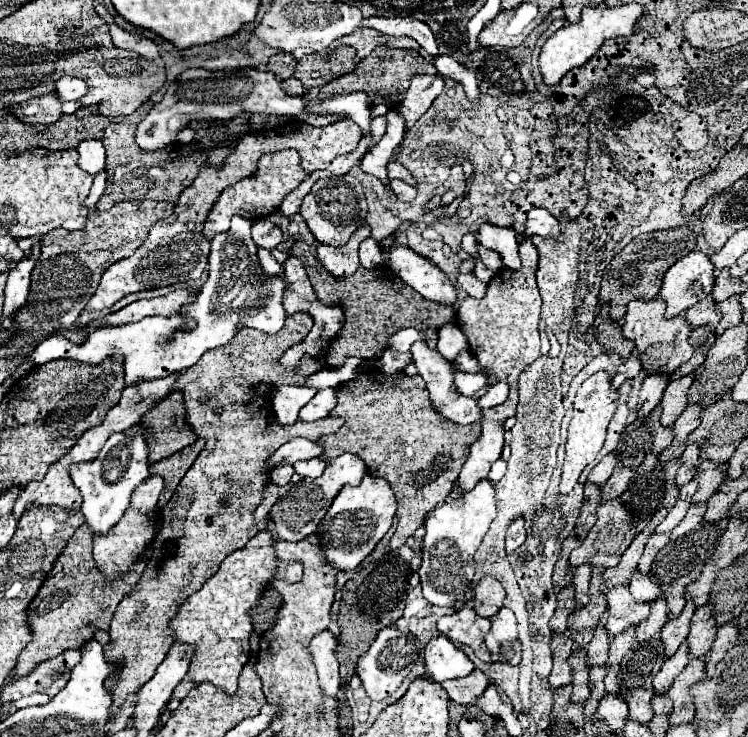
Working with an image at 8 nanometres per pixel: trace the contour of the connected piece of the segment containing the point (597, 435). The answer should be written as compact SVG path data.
M606 372L592 374L580 388L574 400L574 416L568 426L568 442L566 442L566 458L562 466L562 480L560 480L560 494L572 492L572 488L578 482L580 472L596 458L600 452L604 438L606 438L606 426L616 410L618 392L610 388L610 376Z

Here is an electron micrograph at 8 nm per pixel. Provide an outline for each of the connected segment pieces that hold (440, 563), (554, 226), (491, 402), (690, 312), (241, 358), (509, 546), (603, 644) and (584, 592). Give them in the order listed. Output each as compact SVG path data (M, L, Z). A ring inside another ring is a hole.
M482 478L472 490L466 490L456 500L446 500L428 512L424 520L426 534L422 538L420 586L424 598L436 606L450 606L460 610L470 598L470 580L474 576L474 552L480 546L490 522L496 518L494 484Z
M532 208L528 212L528 222L526 222L526 234L528 236L542 236L542 238L550 238L556 240L562 236L562 228L560 222L544 208Z
M498 382L494 386L488 388L488 392L480 398L480 406L482 408L492 408L492 406L498 406L506 400L508 396L508 384L506 382Z
M706 296L702 302L688 308L684 312L684 318L692 328L696 328L696 326L712 326L714 328L722 316L720 316L720 312L716 312L716 304L712 302L712 298Z
M304 312L288 316L280 334L270 336L244 328L228 344L208 350L194 366L178 374L172 392L182 392L188 426L196 436L206 440L206 446L162 510L162 528L152 542L150 562L142 578L114 612L108 630L110 642L104 646L106 662L118 666L104 682L112 694L112 718L128 696L136 694L140 686L152 678L158 664L166 658L172 646L172 638L168 638L168 618L176 614L180 602L200 590L200 586L216 574L220 562L258 532L252 514L262 500L260 490L268 480L266 470L262 470L264 456L272 454L290 438L308 436L316 442L320 436L332 434L344 424L342 418L324 418L316 422L298 420L294 426L276 426L274 414L266 418L254 416L256 410L268 406L274 388L282 384L302 386L306 376L324 366L324 360L314 358L302 358L300 366L292 370L278 366L280 354L300 342L310 328L312 316ZM200 558L204 558L204 562L208 560L208 564L200 564Z
M514 520L506 532L506 554L512 554L518 546L522 546L526 540L526 528L524 520Z
M598 624L594 638L590 640L588 650L586 650L586 664L588 668L604 666L606 660L608 660L608 634L606 634L604 624Z
M582 564L574 570L574 580L572 580L572 586L576 590L576 600L580 604L586 604L588 602L588 584L590 584L590 574L592 574L592 566L588 564Z

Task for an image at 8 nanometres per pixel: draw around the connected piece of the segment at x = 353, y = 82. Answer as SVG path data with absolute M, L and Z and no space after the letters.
M376 48L372 50L372 56L366 56L356 64L356 68L350 74L344 74L320 88L312 88L304 94L308 100L316 98L330 98L332 94L346 94L346 92L366 92L370 98L370 104L384 104L388 108L396 108L408 90L410 78L414 74L436 74L436 68L432 66L430 58L424 58L418 50L398 50L398 48Z

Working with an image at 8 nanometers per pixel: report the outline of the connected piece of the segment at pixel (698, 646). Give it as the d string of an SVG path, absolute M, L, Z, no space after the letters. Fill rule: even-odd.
M706 604L694 612L690 622L690 634L686 638L688 656L702 658L708 654L708 646L712 646L712 638L716 636L716 626L712 622L712 608Z

